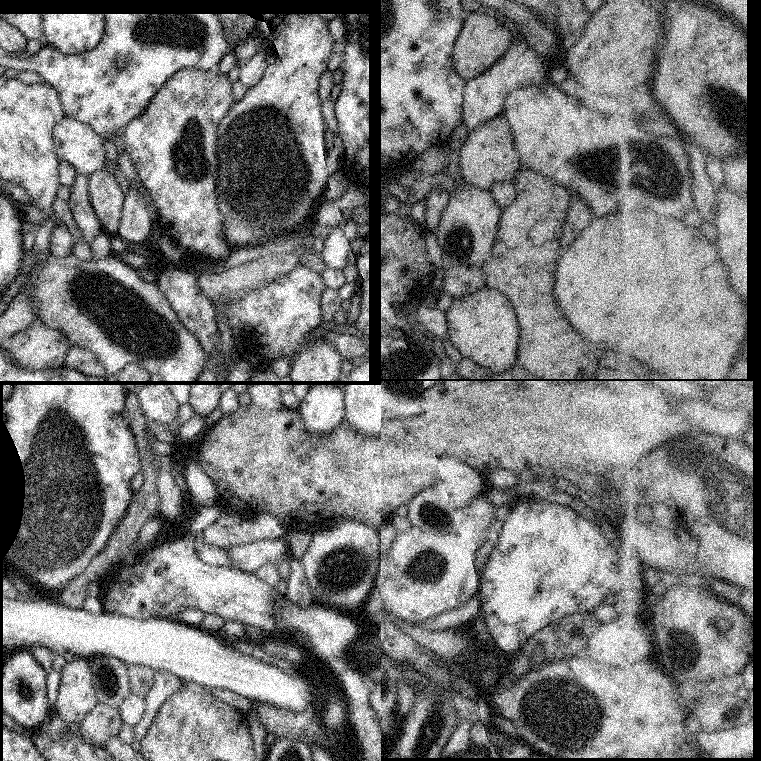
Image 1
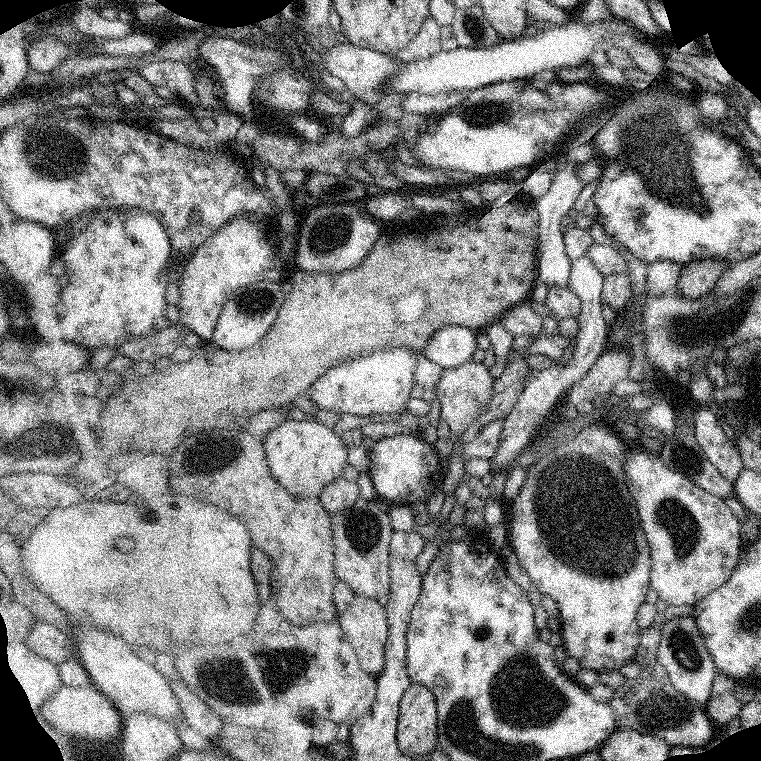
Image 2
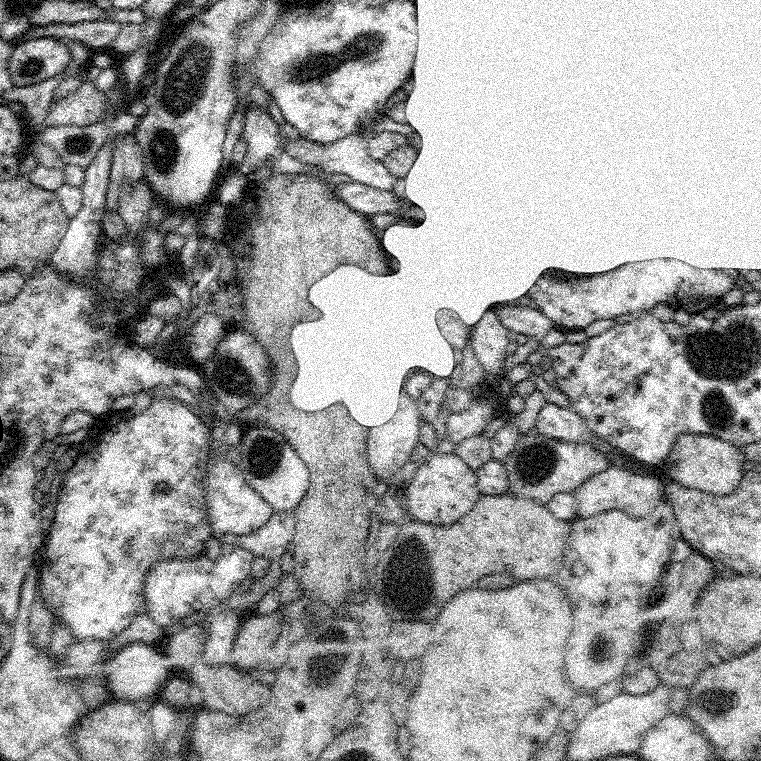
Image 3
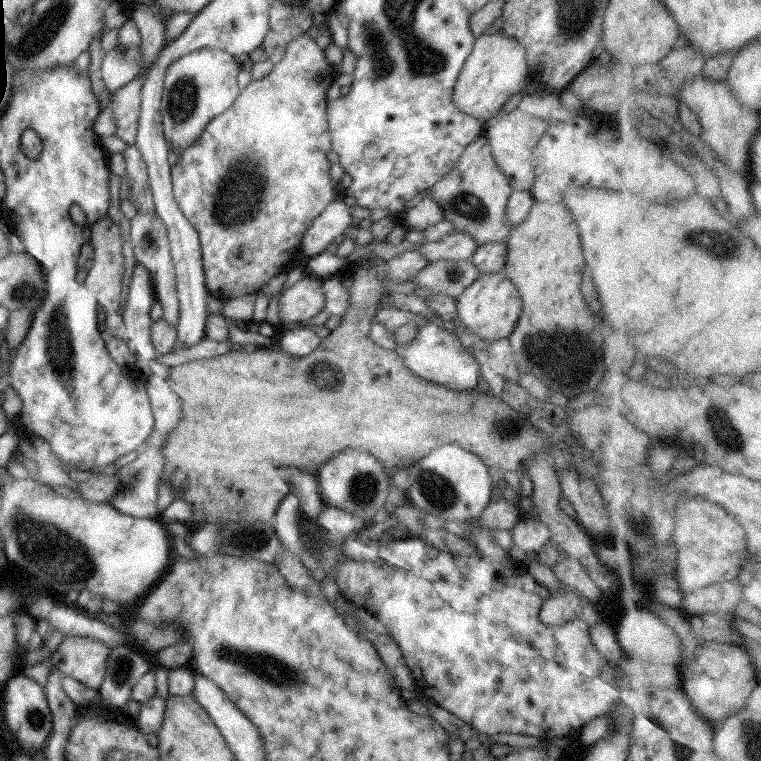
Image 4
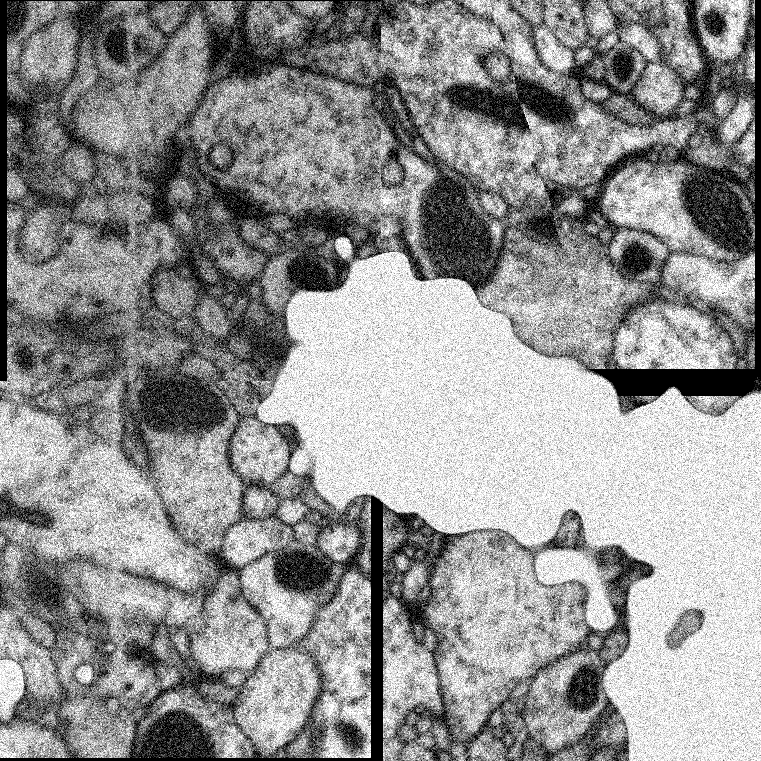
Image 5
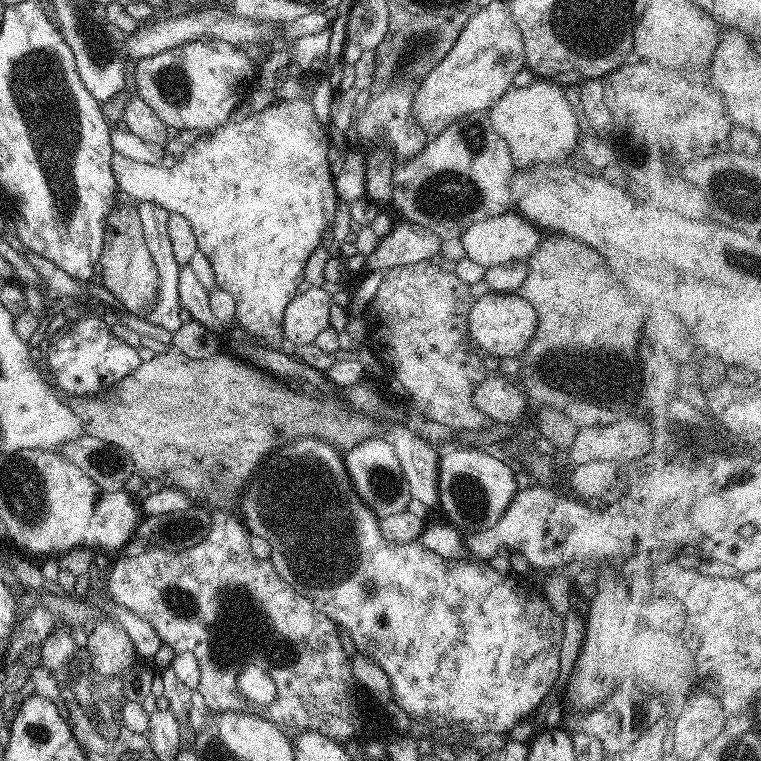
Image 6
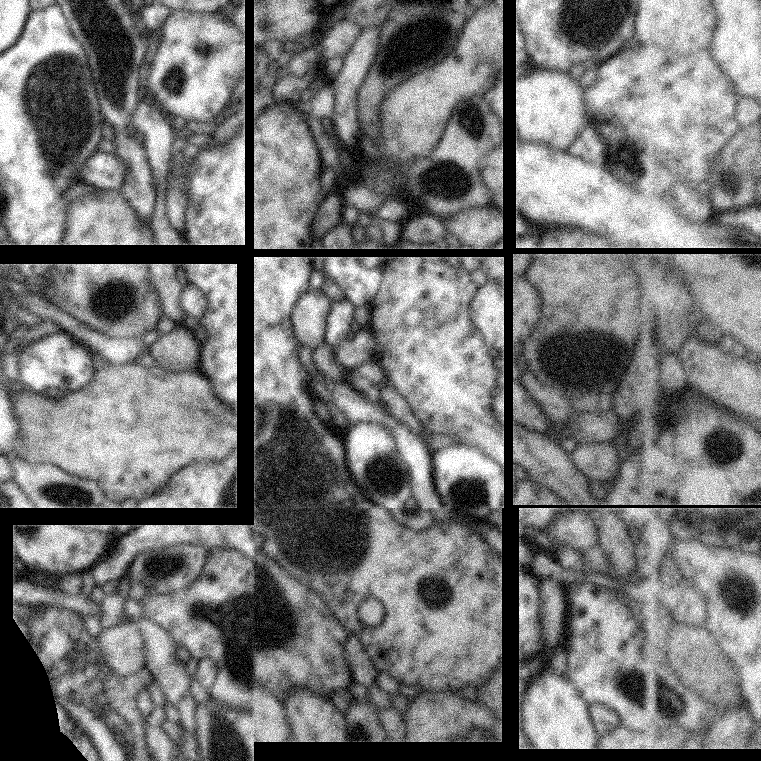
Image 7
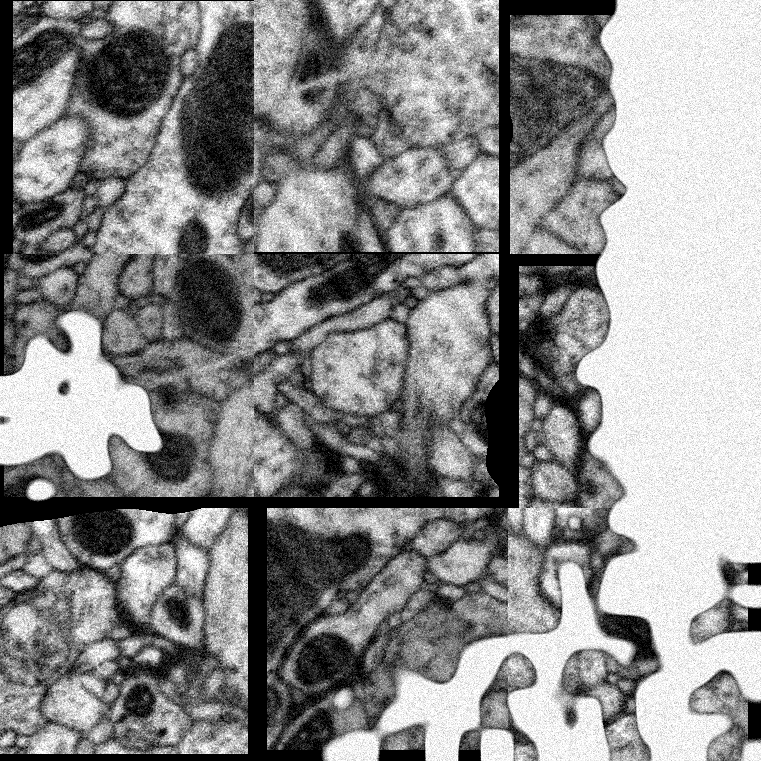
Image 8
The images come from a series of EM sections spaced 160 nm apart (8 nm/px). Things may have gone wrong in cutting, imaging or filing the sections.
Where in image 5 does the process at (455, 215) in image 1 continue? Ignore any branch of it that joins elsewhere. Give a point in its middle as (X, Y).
(287, 586)

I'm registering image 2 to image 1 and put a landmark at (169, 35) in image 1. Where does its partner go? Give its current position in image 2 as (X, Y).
(744, 613)

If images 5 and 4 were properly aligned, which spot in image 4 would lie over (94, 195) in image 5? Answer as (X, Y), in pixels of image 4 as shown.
(662, 573)

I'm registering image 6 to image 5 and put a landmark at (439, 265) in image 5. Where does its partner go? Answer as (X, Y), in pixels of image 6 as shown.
(323, 496)

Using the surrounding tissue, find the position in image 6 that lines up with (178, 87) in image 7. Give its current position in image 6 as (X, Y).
(178, 90)

